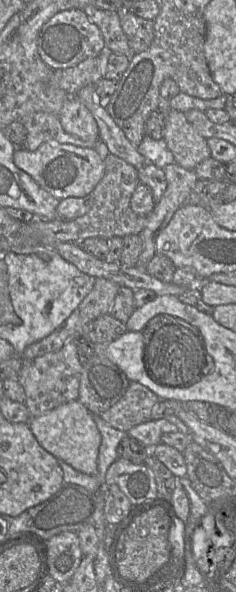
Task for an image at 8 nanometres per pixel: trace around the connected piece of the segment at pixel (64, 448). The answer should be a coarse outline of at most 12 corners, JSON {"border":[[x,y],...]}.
{"border":[[78,399],[28,424],[57,460],[97,474],[101,434]]}

